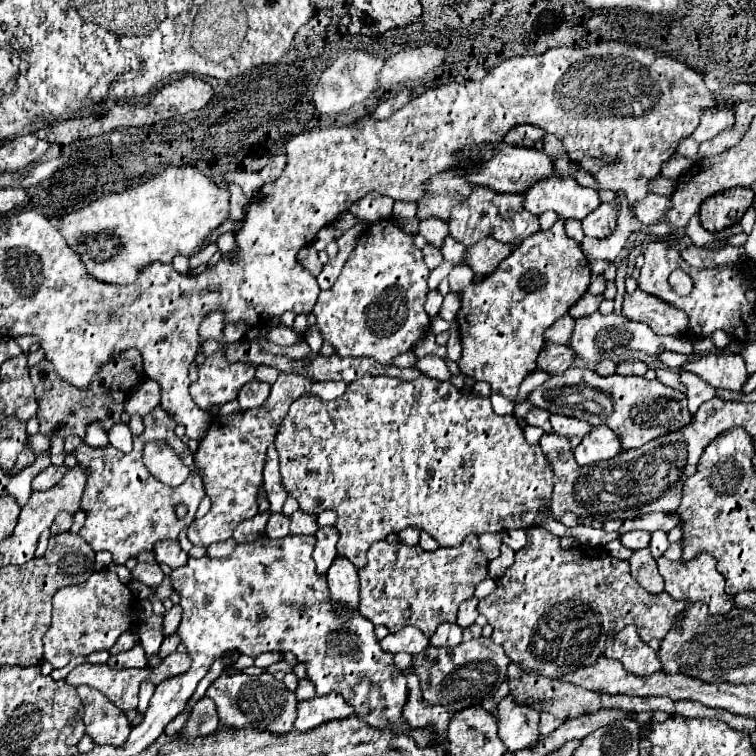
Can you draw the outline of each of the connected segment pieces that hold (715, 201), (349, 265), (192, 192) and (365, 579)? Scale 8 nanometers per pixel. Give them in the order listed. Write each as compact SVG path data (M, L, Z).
M734 187L722 193L716 193L702 201L700 205L700 223L706 231L724 231L736 225L746 207L752 205L754 191L750 187Z
M390 219L370 223L350 253L338 281L330 289L320 291L316 299L312 313L316 315L316 325L324 341L330 341L340 357L372 357L380 363L392 363L396 355L410 351L430 327L428 313L424 311L426 293L430 291L428 275L430 269L422 259L422 251L414 247L412 235L402 233Z
M168 165L158 175L142 181L136 187L124 189L120 193L106 193L84 205L82 209L62 215L58 221L58 231L62 233L66 243L80 255L90 277L102 283L128 285L136 281L138 269L142 269L142 265L150 265L154 261L172 263L176 255L194 255L202 241L226 221L228 199L230 193L226 189L218 189L198 169L190 165Z
M470 535L456 547L440 547L436 551L424 551L422 547L408 547L404 543L378 541L370 547L366 569L358 571L360 577L360 613L374 625L386 625L390 631L400 631L402 627L418 627L428 639L434 635L436 627L444 621L454 623L462 601L474 595L474 587L488 575L488 559L478 549L478 537Z

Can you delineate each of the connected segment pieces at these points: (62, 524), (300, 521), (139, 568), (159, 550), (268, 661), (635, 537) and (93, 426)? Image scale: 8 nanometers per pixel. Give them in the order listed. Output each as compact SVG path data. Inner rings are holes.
M60 511L60 513L58 513L58 517L54 519L54 523L52 523L50 531L52 531L52 535L58 535L58 533L62 533L62 531L70 531L72 523L74 523L74 513Z
M294 511L290 515L290 531L294 535L314 535L318 530L317 515L310 515L304 511Z
M148 561L148 563L138 563L132 571L132 579L134 581L140 581L148 587L158 587L164 579L164 573L160 569L160 565L156 561Z
M158 541L156 545L154 545L154 549L152 549L152 553L156 555L156 561L158 563L164 563L164 565L168 565L168 567L172 567L172 569L178 569L178 567L182 567L182 565L186 565L186 561L188 561L188 553L184 553L182 549L180 549L180 543L178 541Z
M264 653L264 655L260 655L260 657L254 661L254 665L256 665L256 667L270 667L270 665L282 661L282 659L284 659L284 653Z
M630 531L630 533L624 533L620 541L622 541L622 545L624 545L626 549L638 551L638 549L648 547L648 543L650 543L650 533L646 533L646 531Z
M90 423L90 425L86 427L86 437L84 437L84 441L86 441L88 445L92 445L92 447L110 445L108 433L106 433L106 429L104 429L100 423Z

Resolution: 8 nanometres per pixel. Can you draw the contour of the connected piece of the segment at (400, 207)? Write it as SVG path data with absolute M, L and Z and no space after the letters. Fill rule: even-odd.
M394 201L394 215L400 215L402 219L416 219L416 203L412 201Z

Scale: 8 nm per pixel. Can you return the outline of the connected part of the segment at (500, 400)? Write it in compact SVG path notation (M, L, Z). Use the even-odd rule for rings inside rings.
M490 393L490 401L492 401L494 411L514 411L514 403L498 393Z

